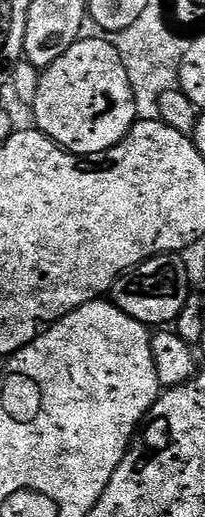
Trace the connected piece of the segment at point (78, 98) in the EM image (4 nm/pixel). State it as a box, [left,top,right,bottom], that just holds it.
[30,36,138,159]

